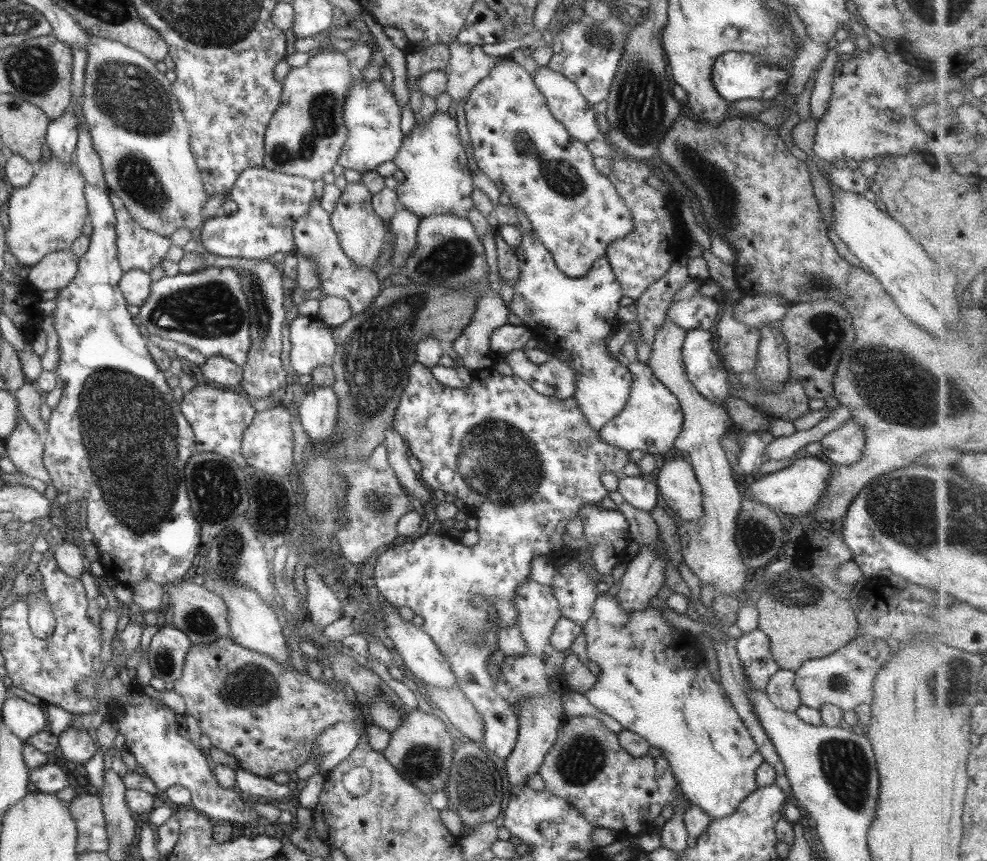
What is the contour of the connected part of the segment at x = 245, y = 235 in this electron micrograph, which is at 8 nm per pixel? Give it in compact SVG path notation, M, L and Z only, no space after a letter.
M264 167L261 168L245 168L239 176L237 176L237 180L235 180L235 183L233 184L233 188L231 188L230 196L233 198L235 204L237 205L237 210L234 213L224 215L222 213L217 213L214 217L207 217L202 222L202 225L200 226L201 230L198 234L199 242L201 242L201 251L205 253L209 253L211 255L214 255L215 257L222 257L222 258L247 258L247 259L271 259L272 255L280 252L284 255L290 255L294 251L294 242L293 242L293 236L292 236L292 228L295 224L295 221L298 218L301 218L302 216L306 216L308 213L310 202L312 201L312 182L309 180L306 180L302 177L295 177L290 176L287 174L280 174L275 172L270 172L269 170L266 170Z

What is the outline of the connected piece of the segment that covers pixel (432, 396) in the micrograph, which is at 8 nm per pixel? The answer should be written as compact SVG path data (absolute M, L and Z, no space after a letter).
M415 361L411 363L408 370L408 385L400 395L398 405L394 410L394 417L392 420L393 426L400 434L401 438L407 444L408 454L416 458L420 462L420 471L417 477L423 480L432 490L441 490L445 494L451 494L455 498L461 498L466 504L469 514L476 518L476 528L474 529L478 534L478 539L475 544L465 546L458 544L455 539L449 536L445 537L443 534L438 534L432 530L426 532L424 535L413 538L411 541L406 541L401 545L391 545L389 550L383 551L375 559L374 563L374 580L377 590L387 601L389 605L394 607L406 606L411 609L413 613L423 619L420 629L427 634L443 659L449 663L449 669L453 673L456 687L465 695L465 698L473 705L475 712L481 717L483 721L483 739L481 746L484 749L490 750L499 758L505 760L506 756L511 752L513 745L516 743L518 734L518 718L515 716L514 710L510 704L497 694L494 679L487 673L487 663L489 657L494 652L497 652L497 631L499 629L509 628L516 626L517 623L517 610L513 604L513 591L519 587L521 583L529 579L531 570L531 561L536 556L548 555L556 552L564 547L561 536L566 532L565 525L574 516L579 515L580 508L586 504L596 504L608 496L608 490L603 488L600 483L600 476L602 472L611 472L620 474L621 469L627 462L630 461L628 452L622 448L611 446L607 444L601 437L598 431L593 430L589 423L584 419L583 413L577 404L577 401L571 396L563 400L556 398L549 398L533 391L531 386L527 386L524 380L518 376L510 375L504 376L492 368L474 370L471 372L471 383L464 388L453 389L439 385L439 382L432 377L430 369L423 366L420 362Z

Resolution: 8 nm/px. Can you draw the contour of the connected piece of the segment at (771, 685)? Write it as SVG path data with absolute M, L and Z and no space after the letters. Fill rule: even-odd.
M777 669L763 689L769 700L781 710L794 712L800 705L800 698L794 687L794 671Z

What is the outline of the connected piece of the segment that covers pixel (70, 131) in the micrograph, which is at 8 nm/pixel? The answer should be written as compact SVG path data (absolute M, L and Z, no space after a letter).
M71 107L67 108L57 120L49 122L46 129L45 143L51 156L64 163L73 160L77 143L77 120L71 112Z

